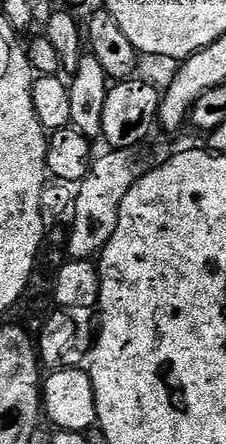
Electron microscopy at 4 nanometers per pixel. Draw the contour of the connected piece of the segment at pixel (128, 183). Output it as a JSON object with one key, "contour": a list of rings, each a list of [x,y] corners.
{"contour":[[[105,150],[105,155],[97,154],[92,160],[88,175],[78,184],[80,191],[76,195],[76,204],[72,207],[72,228],[68,231],[66,251],[72,259],[95,260],[103,251],[114,229],[118,225],[118,209],[122,205],[122,197],[130,193],[136,180],[142,174],[140,159],[135,150]]]}

